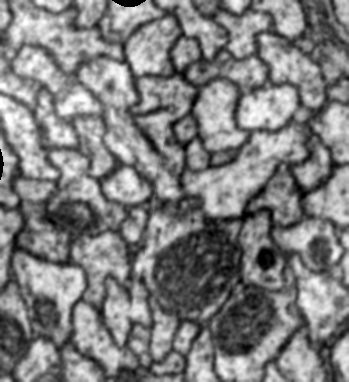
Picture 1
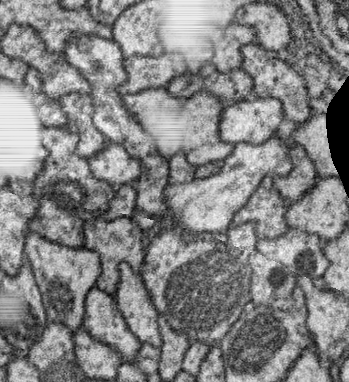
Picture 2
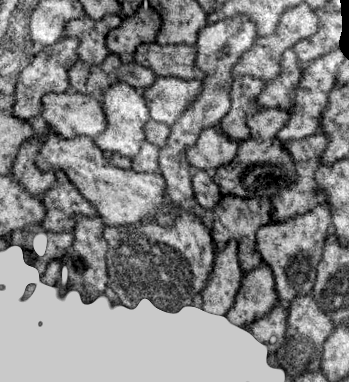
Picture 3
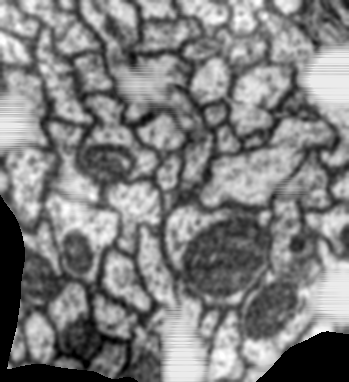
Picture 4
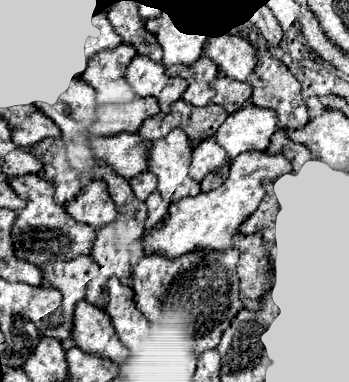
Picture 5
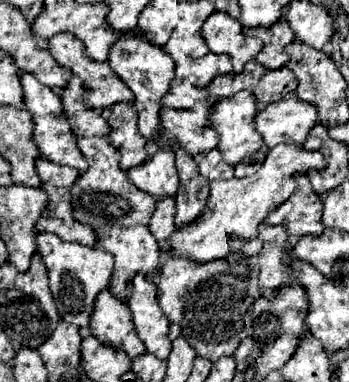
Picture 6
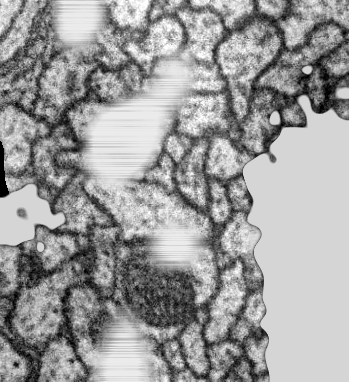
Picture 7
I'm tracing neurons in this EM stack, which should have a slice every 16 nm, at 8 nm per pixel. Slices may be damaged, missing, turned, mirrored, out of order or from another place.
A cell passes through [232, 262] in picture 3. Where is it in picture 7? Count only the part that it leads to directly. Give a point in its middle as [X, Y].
[223, 308]

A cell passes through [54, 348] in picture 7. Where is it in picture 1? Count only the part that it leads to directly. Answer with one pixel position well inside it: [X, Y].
[297, 362]

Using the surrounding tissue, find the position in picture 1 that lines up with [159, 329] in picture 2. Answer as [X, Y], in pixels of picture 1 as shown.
[148, 309]

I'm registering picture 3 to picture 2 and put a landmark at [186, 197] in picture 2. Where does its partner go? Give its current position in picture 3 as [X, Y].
[140, 187]

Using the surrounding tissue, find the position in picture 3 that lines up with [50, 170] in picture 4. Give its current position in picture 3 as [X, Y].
[324, 183]

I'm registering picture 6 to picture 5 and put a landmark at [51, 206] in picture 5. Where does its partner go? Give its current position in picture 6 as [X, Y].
[116, 172]

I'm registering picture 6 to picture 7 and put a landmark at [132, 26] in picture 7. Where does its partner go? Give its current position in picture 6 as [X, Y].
[254, 23]

